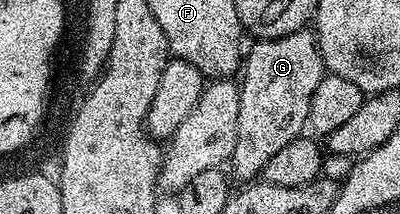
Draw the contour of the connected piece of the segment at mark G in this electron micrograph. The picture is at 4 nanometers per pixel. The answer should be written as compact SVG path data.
M312 32L292 33L270 41L258 40L254 45L257 46L243 57L245 78L239 81L237 142L231 158L232 176L237 176L241 183L252 182L264 170L271 155L287 147L291 139L302 136L309 119L311 95L315 95L315 87L319 87L326 72Z

